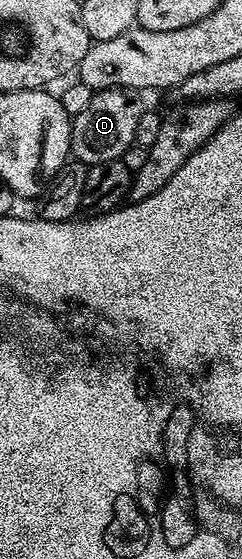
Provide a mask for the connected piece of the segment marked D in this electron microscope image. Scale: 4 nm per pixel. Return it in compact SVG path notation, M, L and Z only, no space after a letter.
M112 87L92 92L89 107L74 114L71 122L71 157L90 167L97 163L120 160L130 145L136 144L143 105L138 92Z

